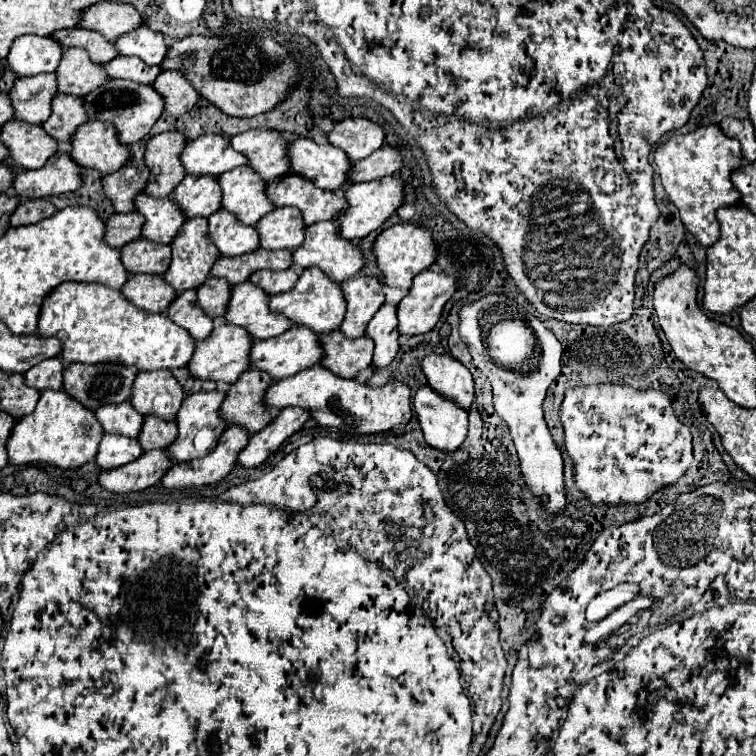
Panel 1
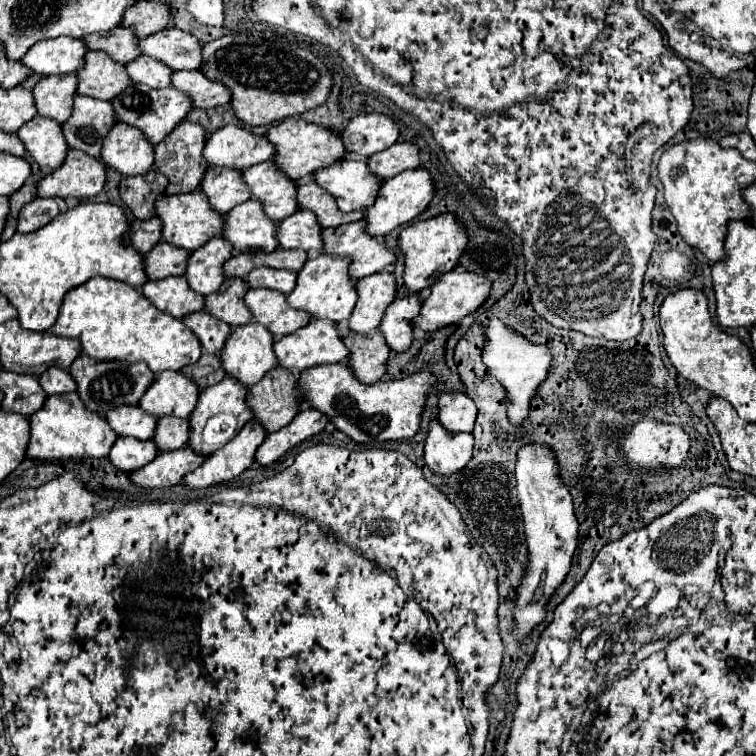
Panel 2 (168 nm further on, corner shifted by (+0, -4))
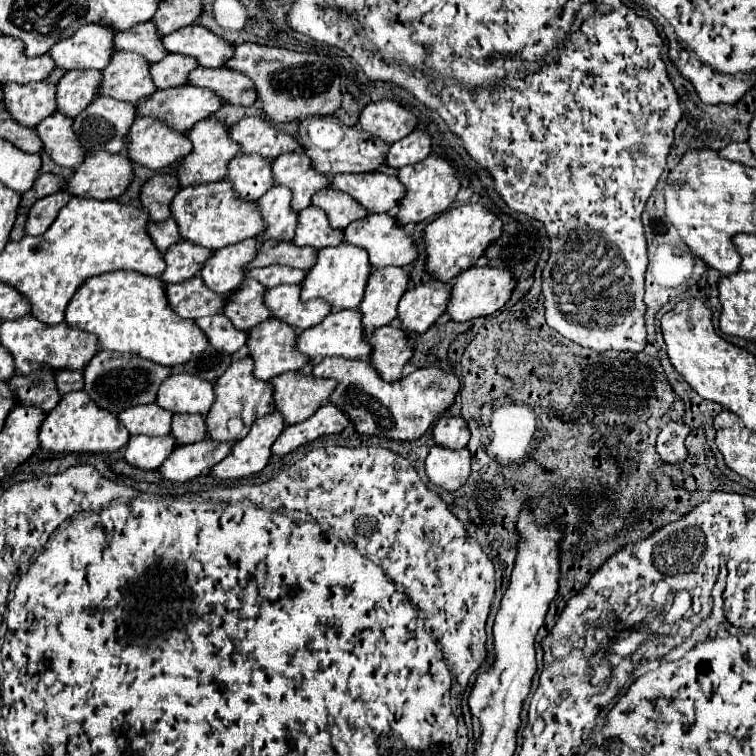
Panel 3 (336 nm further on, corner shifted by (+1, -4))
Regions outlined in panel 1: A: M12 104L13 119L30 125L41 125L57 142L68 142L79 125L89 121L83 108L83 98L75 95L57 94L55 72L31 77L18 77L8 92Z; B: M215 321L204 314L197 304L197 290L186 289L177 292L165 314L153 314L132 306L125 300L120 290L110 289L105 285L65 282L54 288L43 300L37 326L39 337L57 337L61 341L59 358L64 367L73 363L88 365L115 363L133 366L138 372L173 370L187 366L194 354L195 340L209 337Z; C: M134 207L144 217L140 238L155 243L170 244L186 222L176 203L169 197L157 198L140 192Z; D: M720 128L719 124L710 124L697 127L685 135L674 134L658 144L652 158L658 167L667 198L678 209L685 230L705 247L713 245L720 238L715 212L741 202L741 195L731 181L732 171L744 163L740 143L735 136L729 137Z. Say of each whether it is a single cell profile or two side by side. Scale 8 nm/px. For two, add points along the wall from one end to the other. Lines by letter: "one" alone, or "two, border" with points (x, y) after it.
A: two, border (56, 93), (50, 102), (50, 113), (41, 124)
B: two, border (165, 314), (181, 326), (194, 340)
C: one
D: one

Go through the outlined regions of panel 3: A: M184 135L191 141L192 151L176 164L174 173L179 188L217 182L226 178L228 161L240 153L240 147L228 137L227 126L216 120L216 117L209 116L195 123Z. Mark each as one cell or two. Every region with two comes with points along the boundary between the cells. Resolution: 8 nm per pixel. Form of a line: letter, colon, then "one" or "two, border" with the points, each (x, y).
A: one

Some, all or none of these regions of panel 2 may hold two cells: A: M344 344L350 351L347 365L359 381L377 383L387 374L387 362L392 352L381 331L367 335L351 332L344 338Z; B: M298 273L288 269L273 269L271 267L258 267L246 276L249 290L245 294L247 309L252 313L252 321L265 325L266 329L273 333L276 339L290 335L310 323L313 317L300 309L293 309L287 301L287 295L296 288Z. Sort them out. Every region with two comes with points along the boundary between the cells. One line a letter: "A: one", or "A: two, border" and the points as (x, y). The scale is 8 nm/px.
A: one
B: two, border (249, 288), (271, 288), (281, 291), (286, 296)

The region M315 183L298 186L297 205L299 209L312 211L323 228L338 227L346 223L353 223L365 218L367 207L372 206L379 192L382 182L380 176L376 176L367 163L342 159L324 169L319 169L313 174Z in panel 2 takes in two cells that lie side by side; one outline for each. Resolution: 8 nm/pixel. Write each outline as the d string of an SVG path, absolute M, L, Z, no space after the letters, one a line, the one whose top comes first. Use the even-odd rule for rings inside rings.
M342 159L313 174L315 183L334 196L338 208L344 213L351 211L367 212L379 192L382 182L367 163Z
M317 183L298 186L297 205L299 209L312 211L323 228L338 227L365 218L362 211L344 213L338 208L335 198Z

